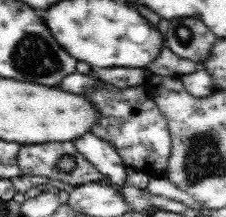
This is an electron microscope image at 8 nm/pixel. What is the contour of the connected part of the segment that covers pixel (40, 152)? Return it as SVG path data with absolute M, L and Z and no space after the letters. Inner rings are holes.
M71 141L23 145L19 151L19 167L23 175L47 177L51 181L63 181L67 185L71 183L75 187L81 187L85 183L109 183L109 177L99 173L95 165L85 159ZM65 157L71 157L75 163L69 173L59 171L59 161Z

